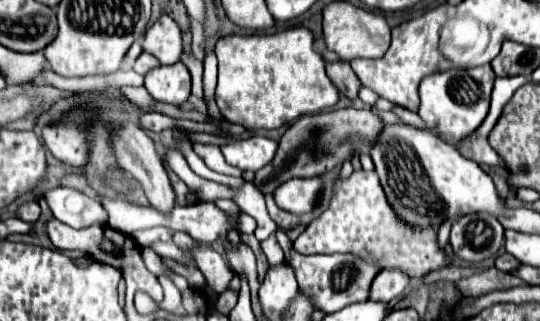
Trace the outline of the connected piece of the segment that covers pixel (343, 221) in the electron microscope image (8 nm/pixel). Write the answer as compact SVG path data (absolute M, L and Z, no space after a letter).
M354 171L348 179L338 177L330 205L320 217L312 219L306 231L292 243L302 255L314 253L352 253L364 261L374 261L382 269L402 269L410 279L450 265L450 257L440 249L436 229L410 229L406 221L394 215L386 193L374 171Z

